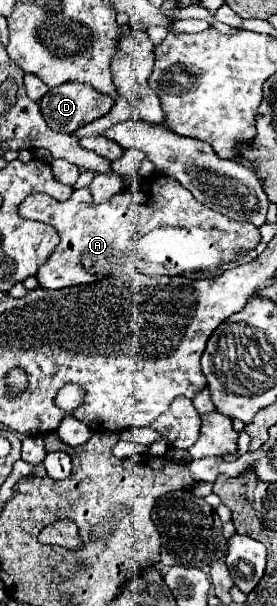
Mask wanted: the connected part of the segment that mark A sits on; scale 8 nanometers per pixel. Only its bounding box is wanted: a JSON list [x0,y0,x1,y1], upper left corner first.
[19,175,259,289]

